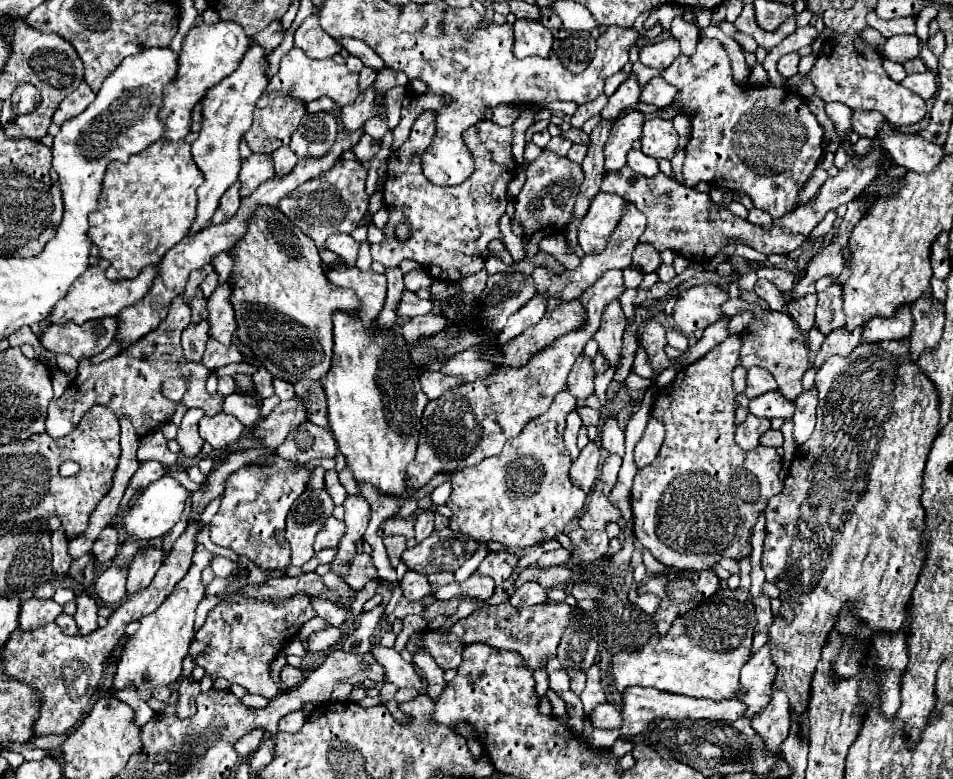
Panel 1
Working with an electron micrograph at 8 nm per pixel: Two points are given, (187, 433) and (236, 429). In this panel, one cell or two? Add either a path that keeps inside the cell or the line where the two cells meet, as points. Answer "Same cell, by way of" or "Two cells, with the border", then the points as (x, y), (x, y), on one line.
Two cells, with the border (205, 415), (199, 421), (199, 433), (205, 441)

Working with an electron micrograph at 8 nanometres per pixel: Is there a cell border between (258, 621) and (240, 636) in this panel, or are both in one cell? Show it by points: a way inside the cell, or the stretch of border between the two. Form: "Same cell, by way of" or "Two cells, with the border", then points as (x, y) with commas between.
Same cell, by way of (250, 623), (243, 637)

